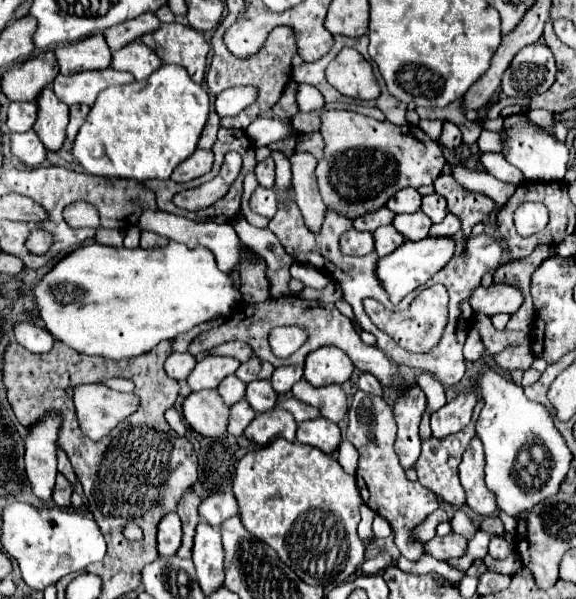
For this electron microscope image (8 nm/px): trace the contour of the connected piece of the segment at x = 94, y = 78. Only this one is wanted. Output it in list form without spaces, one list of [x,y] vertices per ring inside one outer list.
[[[111,67],[103,69],[103,71],[83,71],[83,73],[75,73],[75,75],[59,73],[57,79],[53,81],[53,91],[67,105],[85,103],[91,107],[103,89],[107,89],[111,85],[125,85],[131,81],[135,81],[135,77],[131,73],[115,71]]]

